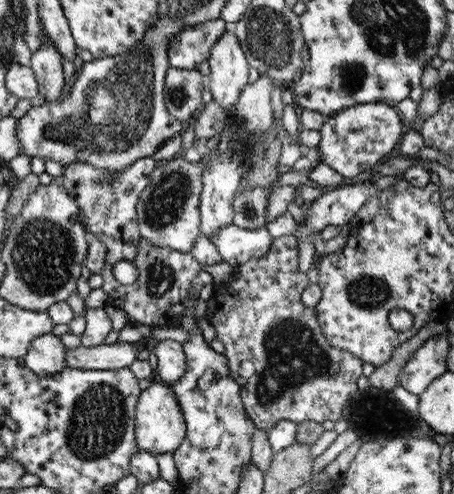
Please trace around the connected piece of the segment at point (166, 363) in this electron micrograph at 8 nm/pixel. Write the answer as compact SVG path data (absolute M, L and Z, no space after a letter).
M161 339L153 349L158 357L154 376L163 384L179 381L186 373L186 354L180 341Z

